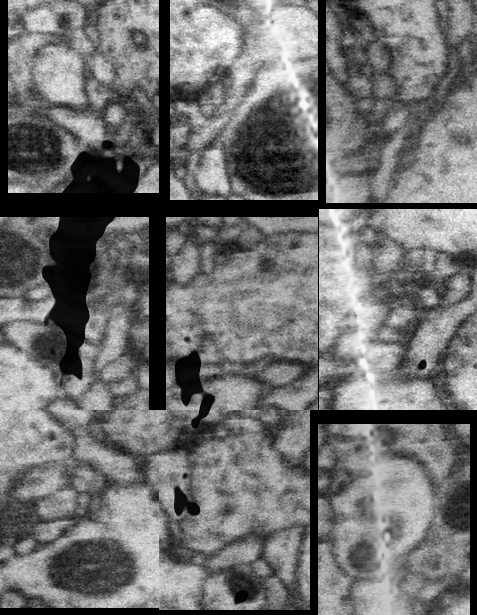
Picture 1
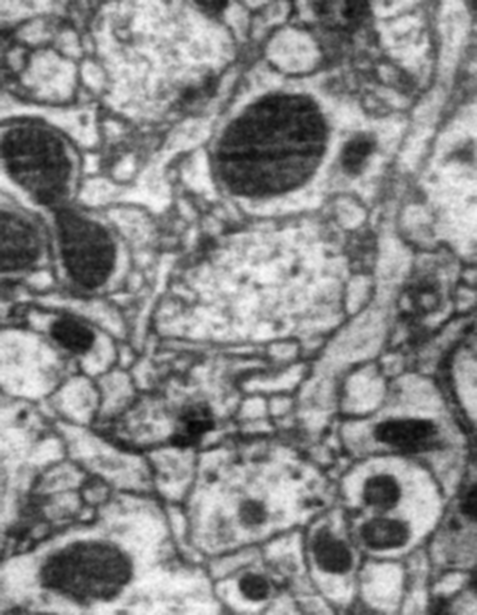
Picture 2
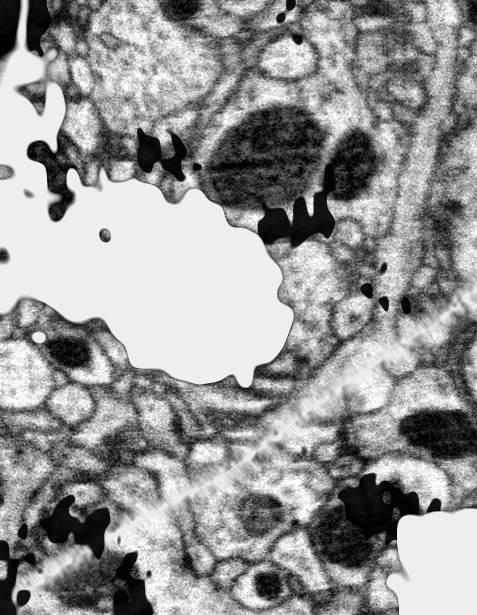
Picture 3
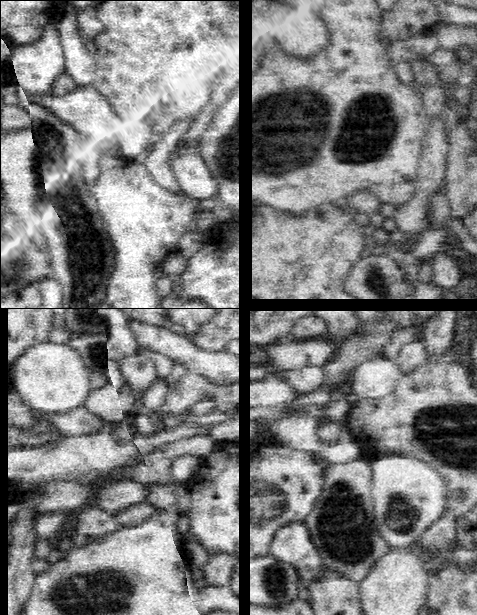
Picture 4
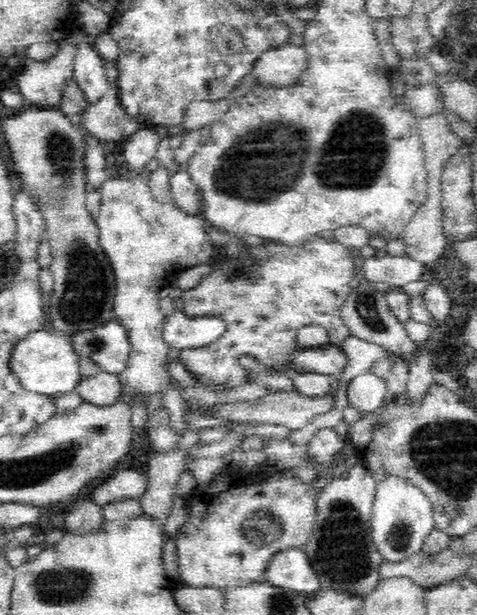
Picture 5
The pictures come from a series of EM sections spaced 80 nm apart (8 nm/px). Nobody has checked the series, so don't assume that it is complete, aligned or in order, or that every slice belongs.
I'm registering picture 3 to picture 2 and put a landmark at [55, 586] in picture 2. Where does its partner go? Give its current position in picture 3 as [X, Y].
[68, 590]

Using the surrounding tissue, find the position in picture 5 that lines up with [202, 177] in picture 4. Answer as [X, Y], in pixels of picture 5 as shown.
[199, 192]

